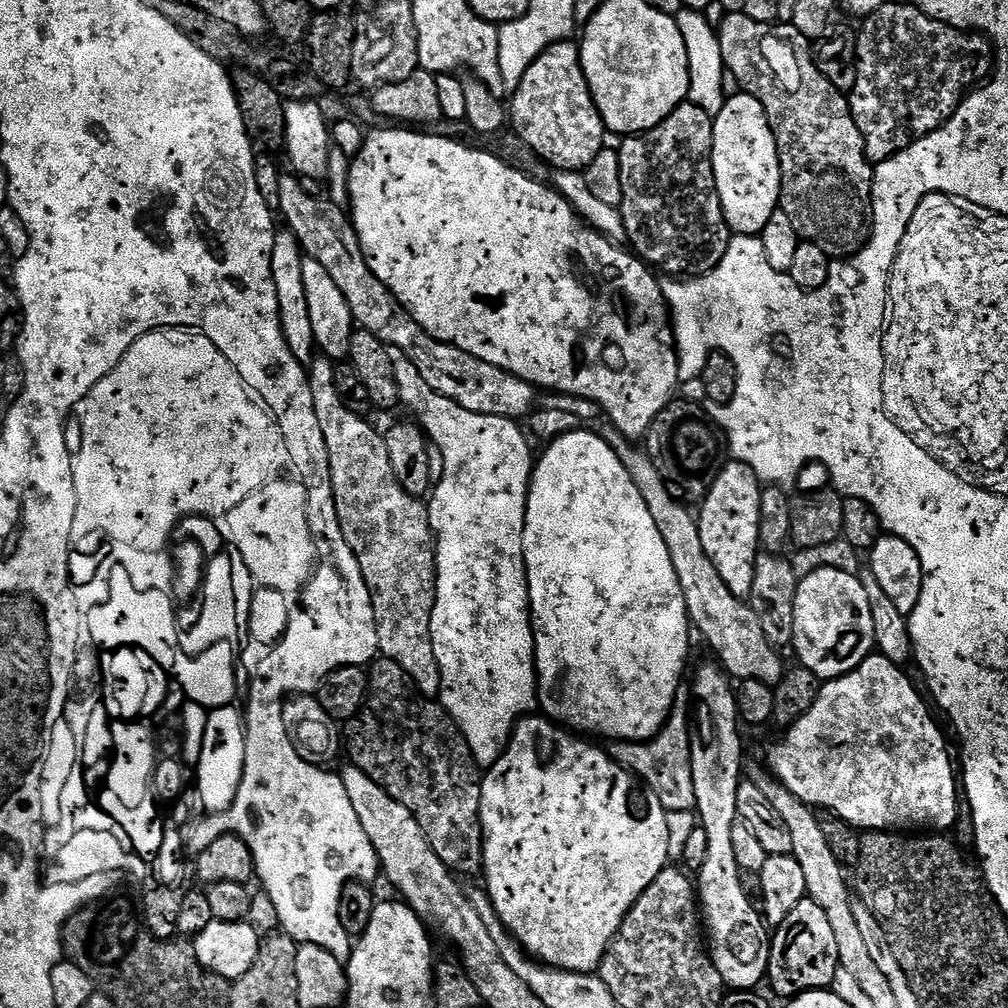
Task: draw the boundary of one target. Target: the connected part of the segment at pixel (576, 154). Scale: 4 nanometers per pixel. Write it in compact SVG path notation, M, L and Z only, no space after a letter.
M559 40L551 44L522 74L522 82L511 95L510 124L516 127L515 135L534 149L549 169L580 172L606 147L606 129L582 70L579 43Z

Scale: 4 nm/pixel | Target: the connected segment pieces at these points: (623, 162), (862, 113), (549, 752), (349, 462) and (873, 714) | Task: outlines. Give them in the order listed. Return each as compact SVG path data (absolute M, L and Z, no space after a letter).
M685 102L680 104L672 113L663 120L658 126L654 126L649 132L633 134L623 141L624 145L619 145L620 169L622 170L622 202L620 203L620 217L624 223L624 235L627 243L630 245L631 251L639 256L645 264L653 269L659 270L661 273L667 274L672 278L691 278L694 276L704 276L707 272L713 272L722 262L722 258L728 249L730 239L730 229L724 211L722 210L722 202L718 194L718 186L714 178L714 166L712 165L712 121L713 116L706 114L696 104Z
M890 2L870 13L861 24L864 25L858 28L856 38L858 78L850 93L850 103L869 161L888 160L909 148L914 141L938 131L956 113L956 107L973 85L987 81L993 71L994 49L983 35L952 28L941 20L930 18L910 2Z
M529 714L516 723L512 736L508 740L504 753L483 773L480 785L480 824L484 828L484 866L482 869L483 883L494 910L506 930L520 944L520 947L533 960L550 968L561 968L564 972L595 973L599 969L608 943L616 937L618 930L634 902L638 900L654 882L662 870L669 867L668 854L668 813L663 806L655 802L641 816L632 813L632 780L629 772L618 762L614 762L603 747L595 748L587 739L557 726L553 721L540 714Z
M323 354L317 355L307 369L308 384L314 394L314 414L318 414L318 426L322 426L322 438L326 438L338 522L354 558L358 558L358 566L374 606L378 652L383 659L398 662L423 696L436 698L440 694L440 667L434 658L430 632L431 612L436 601L436 550L428 510L423 499L402 490L394 478L384 436L376 433L358 413L348 409L347 402L335 388L336 372L332 368L335 368L333 361Z
M873 654L868 656L856 667L854 671L836 680L829 680L817 691L816 701L812 708L806 710L804 716L798 717L793 724L787 725L784 737L768 752L768 768L773 777L779 780L780 785L794 798L798 798L813 810L829 808L836 816L841 816L848 824L853 824L859 830L923 830L928 834L948 834L955 829L957 819L962 811L961 805L956 805L958 800L958 772L952 769L952 760L948 757L948 744L940 733L938 725L932 721L924 700L920 697L918 689L912 685L910 677L904 673L905 669L899 664L890 662L886 657Z

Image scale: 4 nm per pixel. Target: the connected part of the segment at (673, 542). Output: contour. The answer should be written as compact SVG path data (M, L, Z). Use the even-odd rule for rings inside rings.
M619 434L613 437L610 440L613 450L618 454L622 466L626 466L634 486L638 486L638 494L642 494L642 502L646 502L646 510L650 510L654 526L658 526L658 534L662 534L662 542L666 542L674 574L678 574L678 582L686 598L691 627L695 631L697 628L708 639L709 646L716 651L715 659L729 677L737 681L757 680L773 686L779 684L780 677L786 671L786 665L780 661L781 653L773 648L766 634L762 634L760 619L756 617L751 603L730 594L730 590L716 573L716 567L710 562L700 541L697 517L693 513L691 516L688 513L691 511L672 497L662 474L654 470L654 462L650 462L647 451L640 449L639 452L636 446L630 446L629 441Z

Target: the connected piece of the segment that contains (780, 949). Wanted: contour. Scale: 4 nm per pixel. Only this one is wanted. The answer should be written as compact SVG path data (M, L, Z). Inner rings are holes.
M804 899L790 910L790 914L775 929L770 940L768 949L768 975L767 983L772 983L772 988L783 998L801 996L803 992L818 992L831 989L835 980L836 969L840 967L838 958L838 944L834 942L834 930L830 927L830 922L826 919L826 912L822 906L818 906L810 899Z

